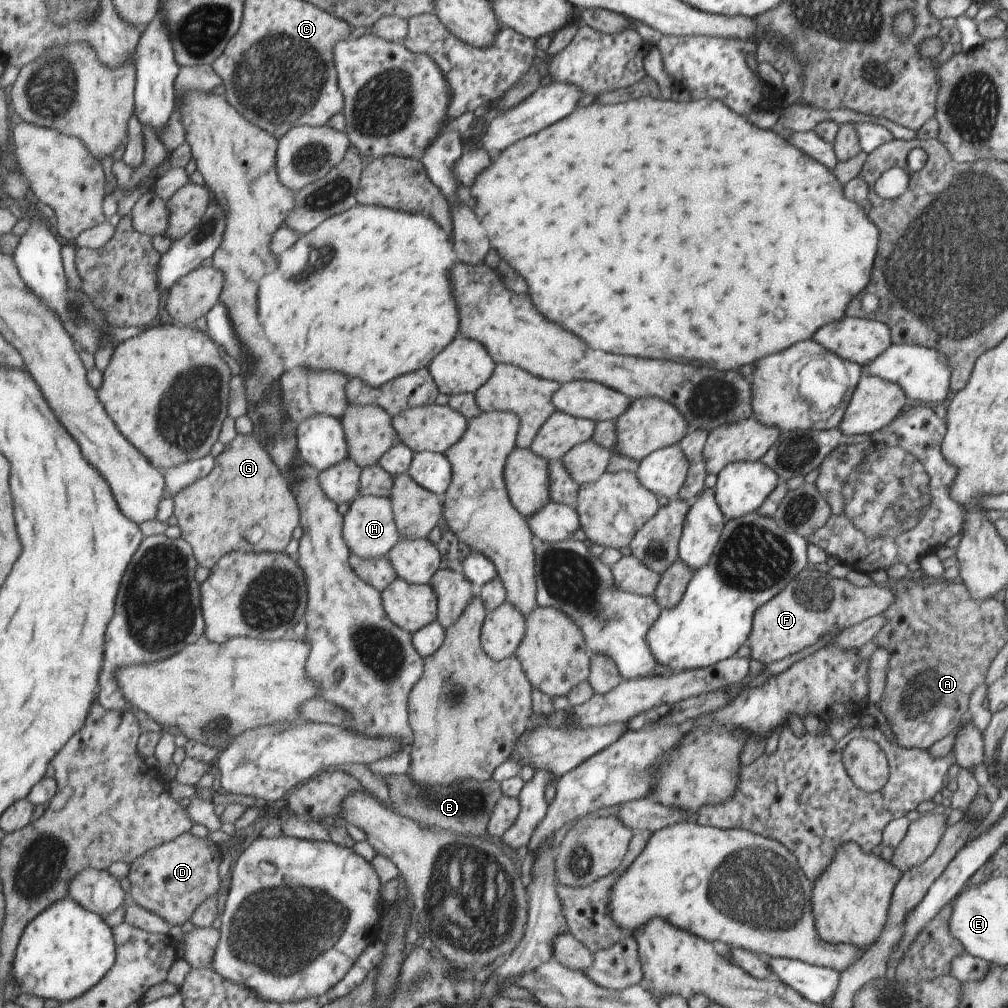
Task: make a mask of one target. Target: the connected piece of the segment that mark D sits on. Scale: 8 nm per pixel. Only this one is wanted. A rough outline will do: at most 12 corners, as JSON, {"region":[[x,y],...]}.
{"region":[[187,832],[130,866],[128,901],[172,927],[221,888],[225,847]]}

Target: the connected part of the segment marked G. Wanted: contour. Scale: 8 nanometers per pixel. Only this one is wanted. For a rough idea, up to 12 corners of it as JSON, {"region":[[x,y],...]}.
{"region":[[253,432],[179,490],[181,538],[210,571],[285,552],[300,504]]}

